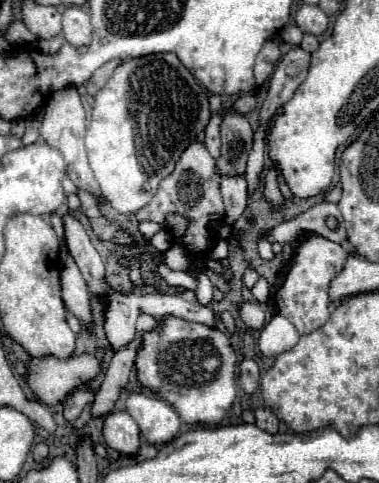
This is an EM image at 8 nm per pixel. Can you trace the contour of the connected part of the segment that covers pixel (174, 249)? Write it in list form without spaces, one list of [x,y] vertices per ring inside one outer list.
[[[176,241],[176,245],[170,247],[170,251],[166,253],[166,265],[174,271],[188,271],[190,267],[190,257],[188,251]]]

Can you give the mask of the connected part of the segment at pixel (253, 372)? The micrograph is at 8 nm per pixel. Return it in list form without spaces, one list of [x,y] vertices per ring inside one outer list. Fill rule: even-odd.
[[[244,359],[240,363],[240,389],[248,395],[252,395],[260,381],[260,369],[254,359]]]

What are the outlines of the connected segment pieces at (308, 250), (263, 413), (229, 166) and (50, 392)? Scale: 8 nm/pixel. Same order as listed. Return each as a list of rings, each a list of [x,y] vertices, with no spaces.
[[[316,233],[308,235],[298,245],[294,259],[290,263],[290,269],[284,277],[284,283],[276,291],[276,305],[280,315],[284,315],[298,329],[298,333],[302,335],[312,333],[328,321],[330,317],[328,287],[330,287],[330,281],[344,269],[346,257],[348,257],[348,251],[342,245],[330,239],[324,239],[322,235],[316,235]]]
[[[256,409],[254,411],[256,415],[256,425],[262,429],[262,431],[268,431],[268,433],[278,433],[278,417],[270,411],[270,409]]]
[[[224,111],[222,123],[222,147],[216,161],[224,175],[244,175],[246,159],[252,149],[252,127],[244,115]]]
[[[72,355],[68,359],[42,357],[32,359],[26,381],[38,401],[56,405],[80,383],[96,377],[98,371],[100,361],[94,355]]]

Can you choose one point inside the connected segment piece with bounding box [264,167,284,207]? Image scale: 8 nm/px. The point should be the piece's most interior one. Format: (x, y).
(271, 192)

